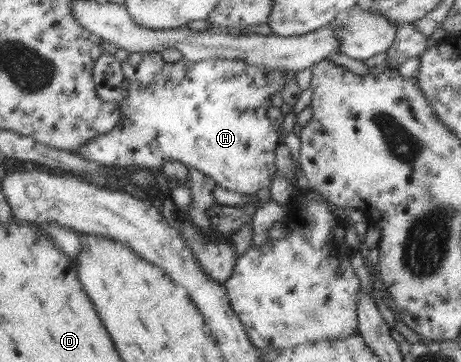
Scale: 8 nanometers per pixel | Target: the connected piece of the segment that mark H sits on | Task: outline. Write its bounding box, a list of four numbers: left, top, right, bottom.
[75,52,296,195]

